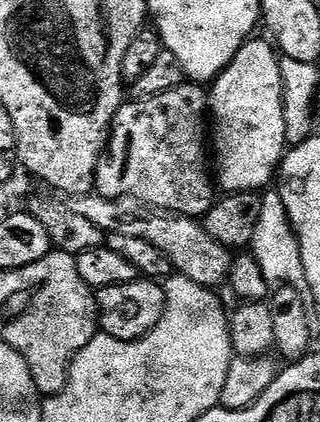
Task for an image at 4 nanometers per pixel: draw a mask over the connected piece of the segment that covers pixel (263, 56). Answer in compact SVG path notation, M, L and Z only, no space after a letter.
M258 39L247 40L236 58L232 58L232 62L208 88L216 180L221 191L226 194L262 190L273 176L275 179L282 158L288 151L284 126L282 60L269 39Z

